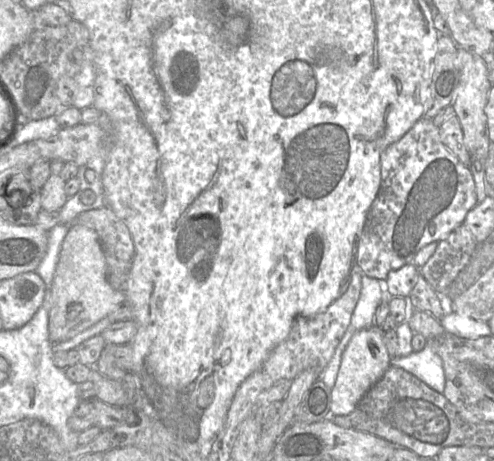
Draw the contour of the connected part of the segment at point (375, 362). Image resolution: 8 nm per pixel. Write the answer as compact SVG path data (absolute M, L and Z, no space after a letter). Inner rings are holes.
M377 326L361 329L350 339L345 348L337 374L335 385L331 389L331 413L333 415L348 415L356 408L365 393L381 379L391 365L384 342L383 331Z

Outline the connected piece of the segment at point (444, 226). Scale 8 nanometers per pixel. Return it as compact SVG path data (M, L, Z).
M422 117L381 155L380 188L359 240L355 265L366 276L384 281L391 270L411 263L417 252L425 245L441 240L460 226L467 213L477 203L475 183L469 167L444 145L440 128L433 123L432 119Z

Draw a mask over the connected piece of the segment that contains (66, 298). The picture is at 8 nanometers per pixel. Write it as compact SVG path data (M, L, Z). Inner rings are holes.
M71 224L51 284L50 341L62 342L73 338L122 304L126 304L125 293L113 289L106 278L106 260L97 233L84 225Z

